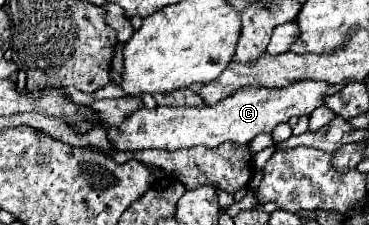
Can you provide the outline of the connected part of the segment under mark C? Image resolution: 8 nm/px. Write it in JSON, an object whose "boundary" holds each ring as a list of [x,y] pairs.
{"boundary":[[[298,81],[282,89],[264,89],[264,87],[242,87],[230,97],[218,101],[214,107],[200,105],[200,107],[154,107],[154,109],[138,109],[126,117],[126,121],[120,127],[110,127],[108,131],[108,141],[114,149],[118,151],[142,151],[142,149],[164,149],[164,151],[178,151],[178,149],[190,149],[196,145],[204,147],[218,147],[226,141],[234,143],[250,143],[256,135],[260,133],[272,133],[276,125],[286,123],[290,117],[302,117],[310,115],[316,107],[324,105],[324,97],[334,95],[346,85],[348,81],[342,83],[324,83],[324,81]]]}

